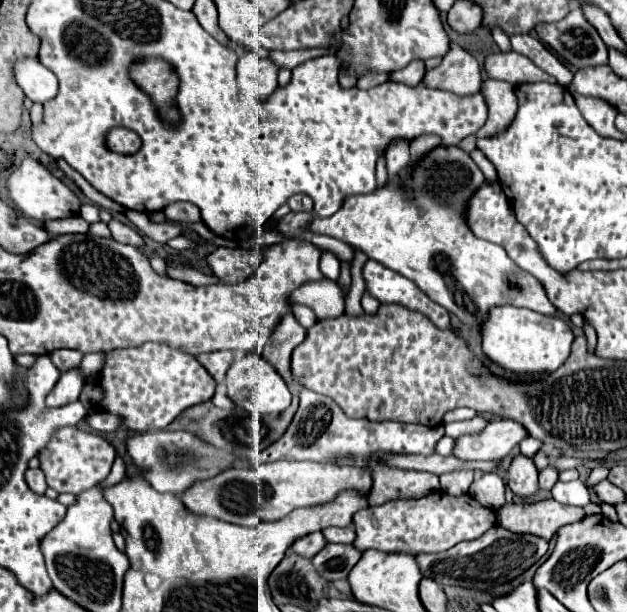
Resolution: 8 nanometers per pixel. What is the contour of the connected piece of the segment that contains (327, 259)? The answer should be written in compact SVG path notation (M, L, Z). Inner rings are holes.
M326 251L322 253L322 259L320 259L320 271L324 277L336 281L338 275L340 275L340 261L338 257L332 253L332 251Z

